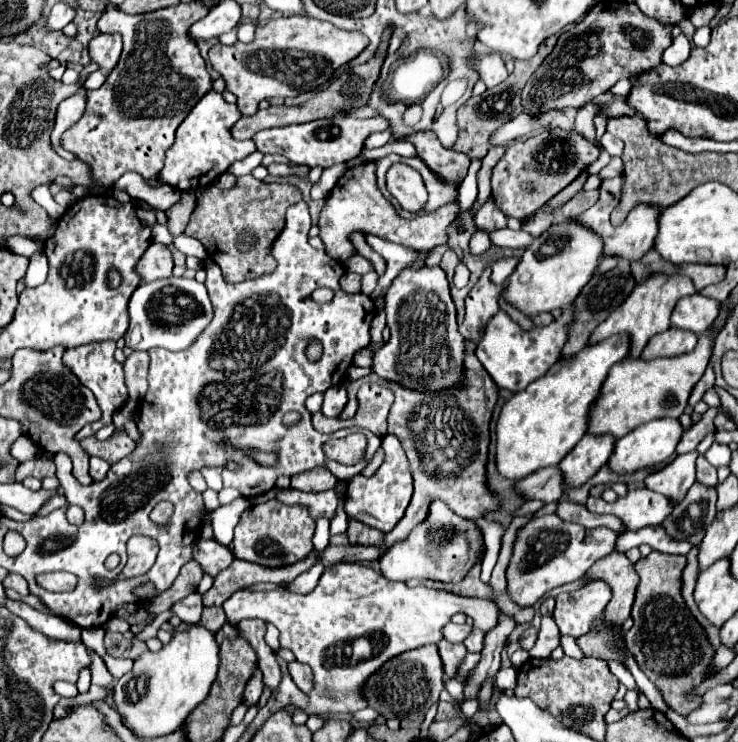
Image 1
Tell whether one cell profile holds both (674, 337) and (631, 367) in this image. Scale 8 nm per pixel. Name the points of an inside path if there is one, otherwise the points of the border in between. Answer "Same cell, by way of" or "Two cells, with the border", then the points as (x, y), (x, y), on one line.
Two cells, with the border (641, 357), (643, 360), (654, 360), (655, 358), (670, 358), (687, 354), (687, 352), (692, 352), (695, 349), (698, 335)

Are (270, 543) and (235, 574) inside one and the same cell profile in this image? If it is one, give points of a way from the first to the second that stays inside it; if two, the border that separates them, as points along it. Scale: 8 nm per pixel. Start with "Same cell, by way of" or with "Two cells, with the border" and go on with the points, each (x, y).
Two cells, with the border (235, 558), (246, 560), (248, 563), (260, 564), (260, 567), (282, 568), (296, 565), (301, 560), (307, 559), (313, 552)

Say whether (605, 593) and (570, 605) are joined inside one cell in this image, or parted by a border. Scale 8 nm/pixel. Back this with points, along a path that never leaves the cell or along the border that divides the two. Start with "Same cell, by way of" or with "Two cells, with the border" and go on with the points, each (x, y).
Same cell, by way of (580, 606)

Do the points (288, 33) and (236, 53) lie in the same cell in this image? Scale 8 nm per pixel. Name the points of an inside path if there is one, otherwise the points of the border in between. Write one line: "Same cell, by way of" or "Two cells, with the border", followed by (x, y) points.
Same cell, by way of (262, 44)

